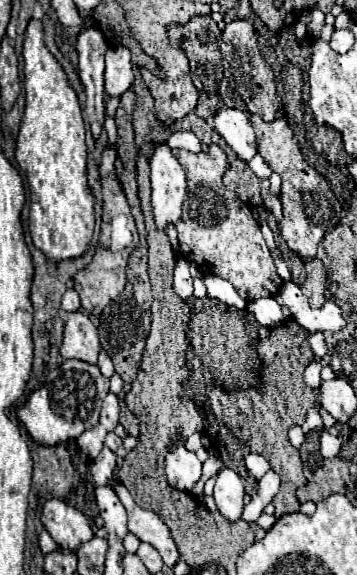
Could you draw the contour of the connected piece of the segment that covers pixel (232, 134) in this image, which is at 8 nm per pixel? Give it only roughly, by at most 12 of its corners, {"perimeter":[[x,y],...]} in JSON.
{"perimeter":[[219,109],[211,125],[251,161],[257,139],[247,111]]}

